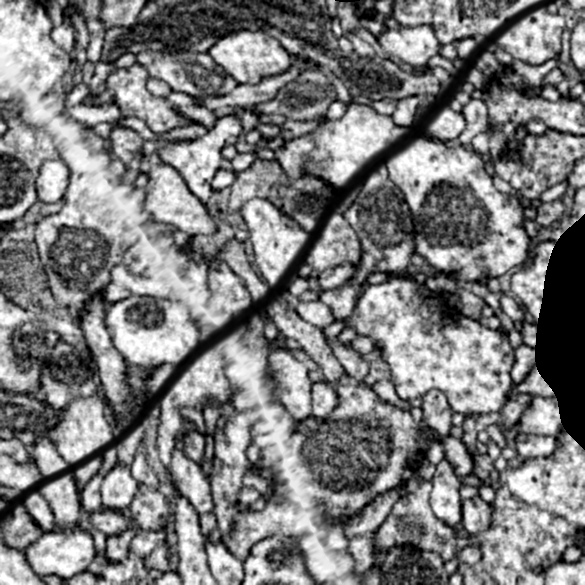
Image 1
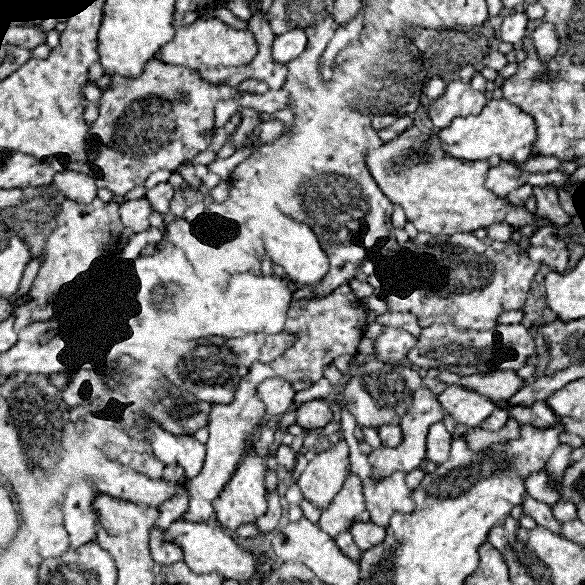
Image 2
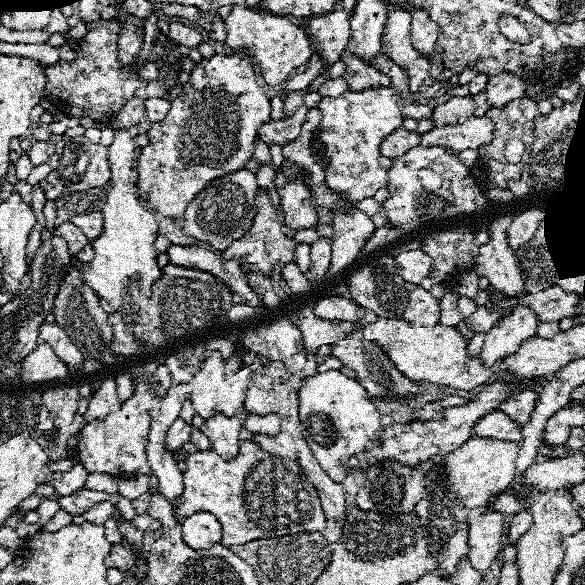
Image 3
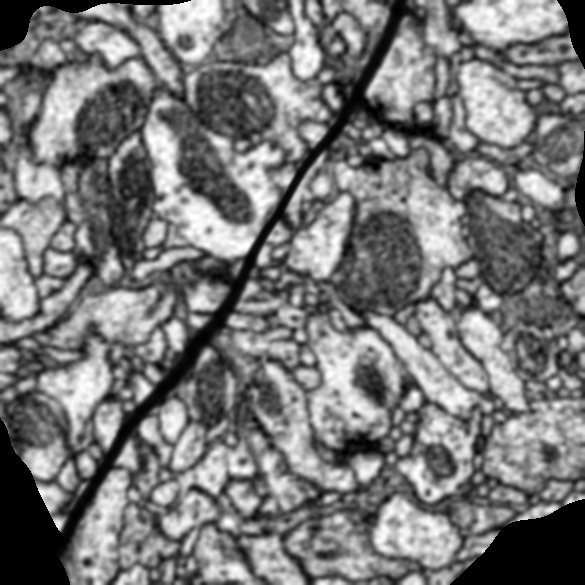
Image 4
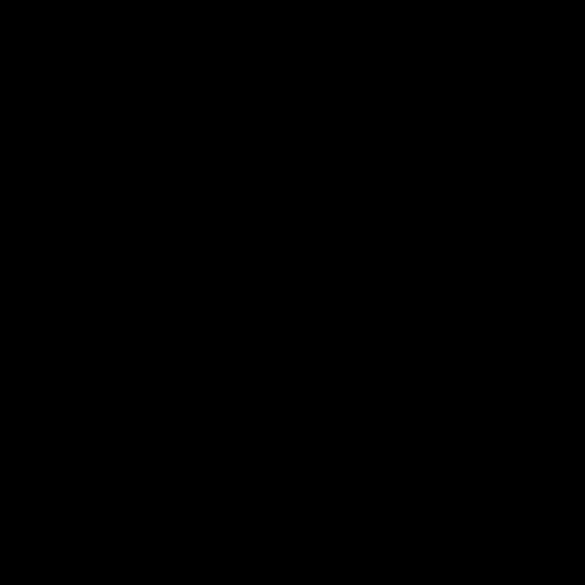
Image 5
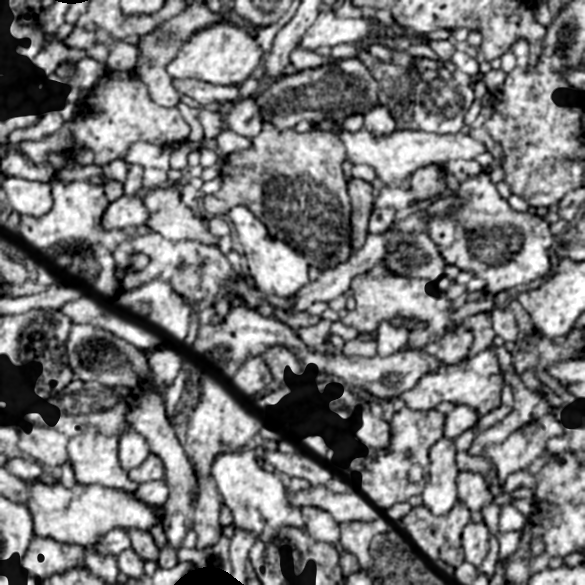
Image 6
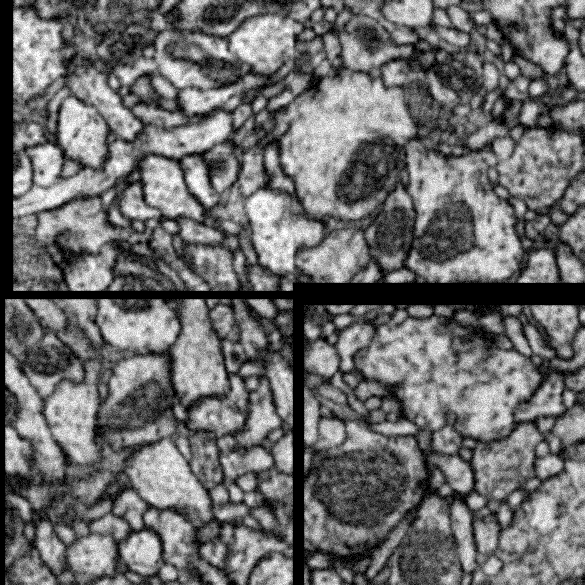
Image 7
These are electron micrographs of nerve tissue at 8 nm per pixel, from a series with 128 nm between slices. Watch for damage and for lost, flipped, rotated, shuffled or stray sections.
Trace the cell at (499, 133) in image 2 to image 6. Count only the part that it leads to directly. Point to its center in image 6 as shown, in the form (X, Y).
(398, 155)

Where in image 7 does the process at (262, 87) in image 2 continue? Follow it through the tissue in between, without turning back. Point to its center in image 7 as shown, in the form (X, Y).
(192, 60)

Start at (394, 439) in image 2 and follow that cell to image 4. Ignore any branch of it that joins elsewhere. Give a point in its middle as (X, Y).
(171, 416)

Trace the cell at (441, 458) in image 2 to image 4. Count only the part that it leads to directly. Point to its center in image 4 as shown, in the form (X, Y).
(189, 448)

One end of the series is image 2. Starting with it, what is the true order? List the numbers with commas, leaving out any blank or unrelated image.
2, 4, 6, 3, 1, 7

